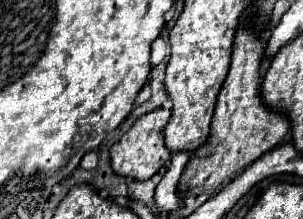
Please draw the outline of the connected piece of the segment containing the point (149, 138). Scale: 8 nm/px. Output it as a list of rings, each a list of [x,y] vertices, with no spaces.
[[[156,109],[156,111],[142,115],[130,127],[130,131],[124,133],[116,145],[112,145],[112,149],[110,149],[112,169],[122,177],[132,177],[132,179],[138,179],[138,181],[150,179],[154,173],[158,173],[160,167],[170,159],[170,153],[164,145],[164,127],[166,127],[168,119],[170,119],[168,109]]]

